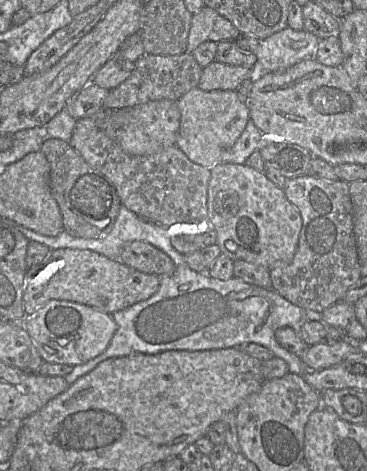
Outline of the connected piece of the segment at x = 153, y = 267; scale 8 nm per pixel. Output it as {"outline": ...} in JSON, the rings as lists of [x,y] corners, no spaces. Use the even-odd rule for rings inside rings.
{"outline":[[[132,241],[123,247],[122,263],[147,274],[171,276],[175,271],[172,259],[160,249],[143,241]]]}

